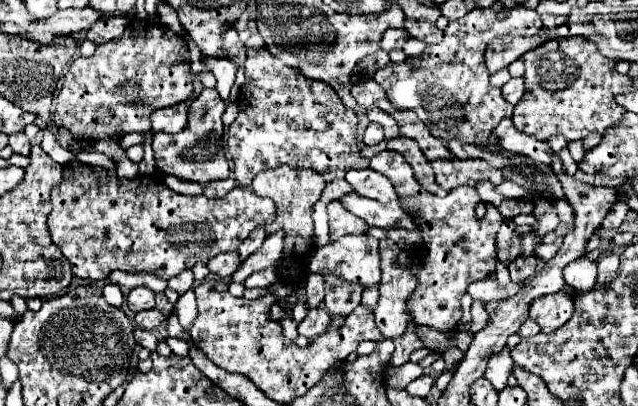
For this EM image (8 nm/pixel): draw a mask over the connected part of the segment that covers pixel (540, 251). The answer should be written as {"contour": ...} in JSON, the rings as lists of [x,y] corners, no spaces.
{"contour":[[[557,238],[553,244],[539,244],[535,248],[535,256],[541,258],[543,262],[549,262],[553,258],[553,254],[557,254],[557,250],[561,248],[561,244],[563,244],[563,238]]]}

